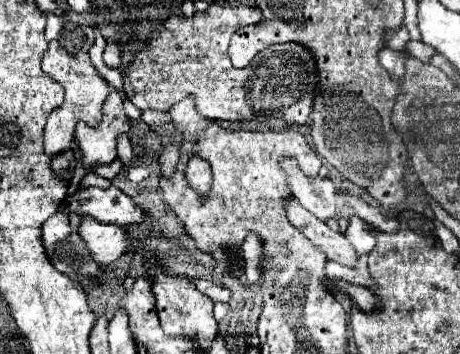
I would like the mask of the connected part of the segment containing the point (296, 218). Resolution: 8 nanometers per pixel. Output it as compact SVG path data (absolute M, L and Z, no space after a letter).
M285 197L283 207L289 223L297 227L311 243L315 243L315 247L321 249L327 259L349 267L357 263L357 255L353 247L347 243L347 239L341 233L331 231L323 221L311 215L295 197Z

